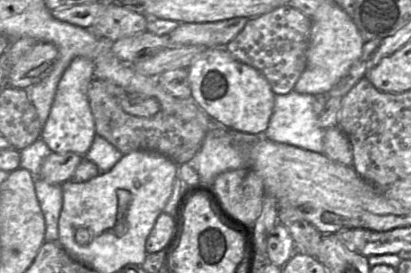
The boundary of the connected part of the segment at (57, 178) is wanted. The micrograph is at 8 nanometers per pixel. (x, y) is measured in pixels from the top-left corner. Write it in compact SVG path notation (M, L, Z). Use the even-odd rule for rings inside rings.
M52 152L43 161L39 178L50 184L61 185L72 179L76 168L83 158L75 152Z

